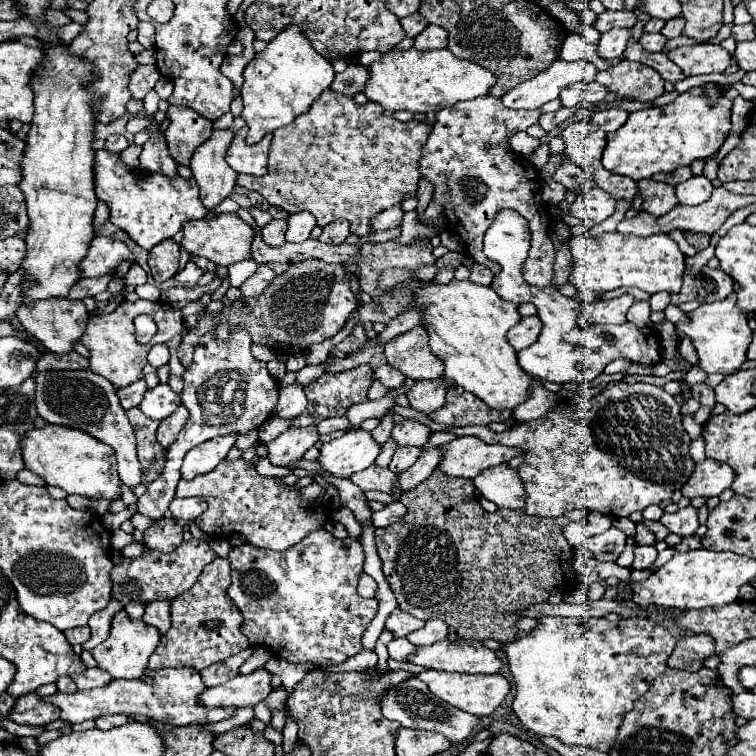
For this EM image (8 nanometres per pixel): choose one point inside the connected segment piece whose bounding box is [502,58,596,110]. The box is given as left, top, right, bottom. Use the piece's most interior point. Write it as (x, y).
(533, 93)

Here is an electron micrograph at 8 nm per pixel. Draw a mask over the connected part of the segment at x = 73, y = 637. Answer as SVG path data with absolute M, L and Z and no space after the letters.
M78 626L78 628L72 628L64 634L66 634L70 644L84 644L84 640L88 640L88 636L90 636L90 628L88 626Z

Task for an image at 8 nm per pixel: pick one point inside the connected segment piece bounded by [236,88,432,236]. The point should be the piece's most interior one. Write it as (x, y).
(339, 160)

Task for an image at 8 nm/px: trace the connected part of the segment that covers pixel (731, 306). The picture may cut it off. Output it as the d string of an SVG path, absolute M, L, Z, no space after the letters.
M730 294L728 298L712 304L700 304L696 310L686 314L686 322L678 322L676 328L680 334L688 336L698 352L700 368L708 374L722 372L732 374L740 368L740 364L746 360L748 344L752 342L752 330L748 328L748 318L742 310L736 306L736 294Z

